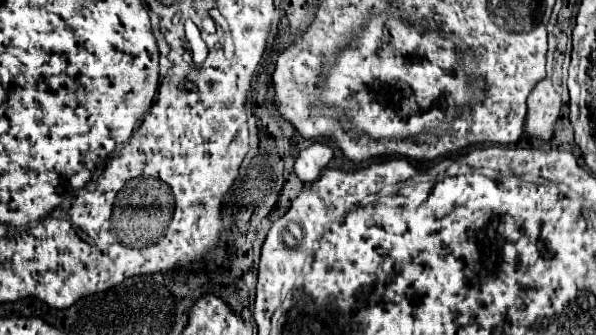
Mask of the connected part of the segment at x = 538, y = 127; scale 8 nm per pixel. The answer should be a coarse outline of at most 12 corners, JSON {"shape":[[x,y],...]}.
{"shape":[[533,89],[525,131],[549,141],[561,111],[555,89]]}

